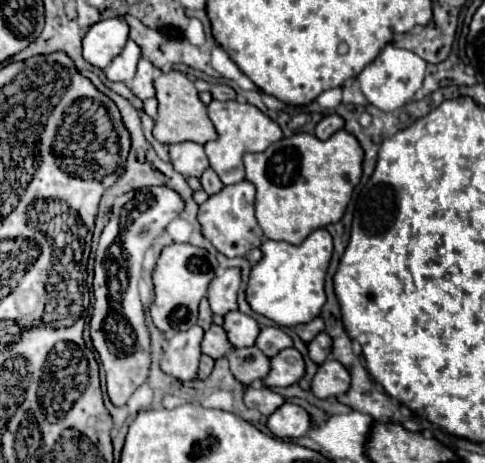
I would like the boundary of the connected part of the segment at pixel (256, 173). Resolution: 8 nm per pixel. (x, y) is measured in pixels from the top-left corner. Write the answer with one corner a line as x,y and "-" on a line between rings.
345,129
327,141
311,133
297,133
273,143
263,153
247,153
243,163
247,179
257,187
257,223
265,239
299,245
311,231
341,221
353,189
361,181
363,149

